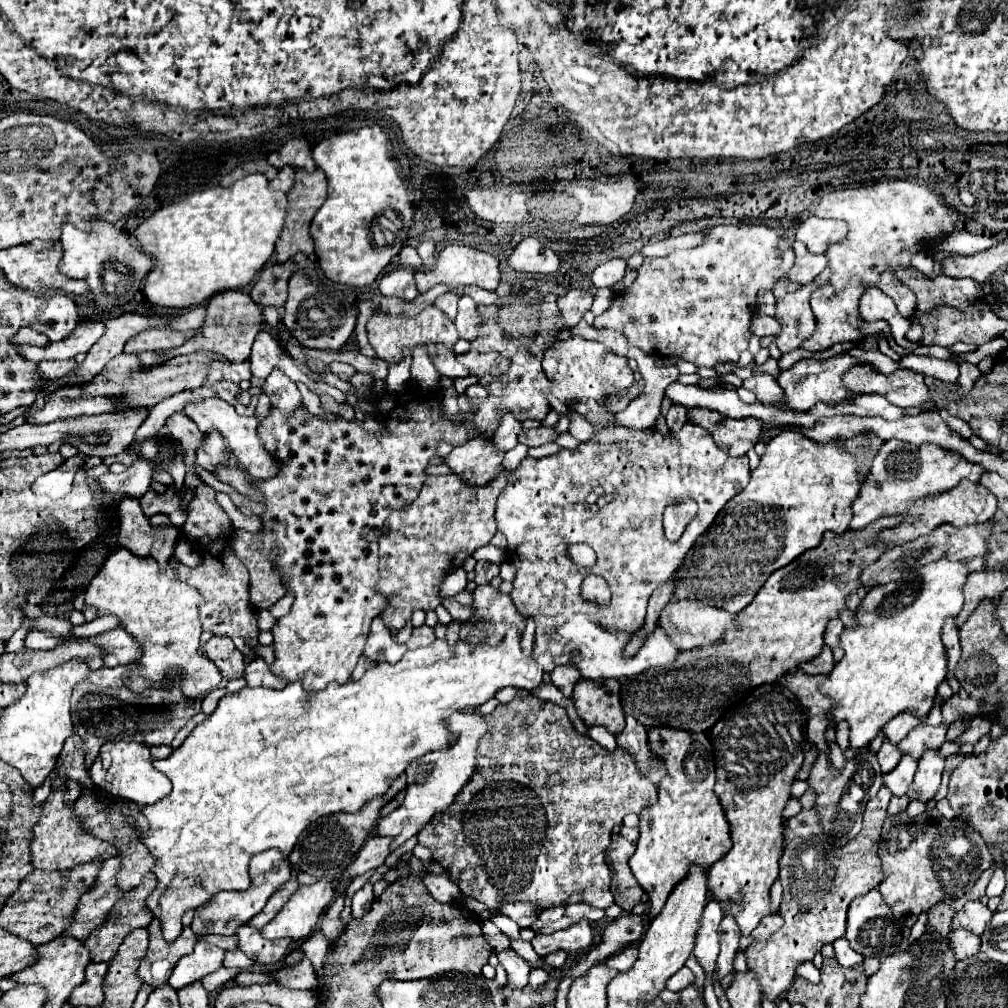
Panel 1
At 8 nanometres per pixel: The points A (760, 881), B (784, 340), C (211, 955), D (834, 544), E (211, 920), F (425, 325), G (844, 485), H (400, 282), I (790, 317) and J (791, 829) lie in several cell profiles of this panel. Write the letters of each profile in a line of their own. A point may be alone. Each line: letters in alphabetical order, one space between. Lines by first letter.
A
B I
C
D
E
F
G
H
J

